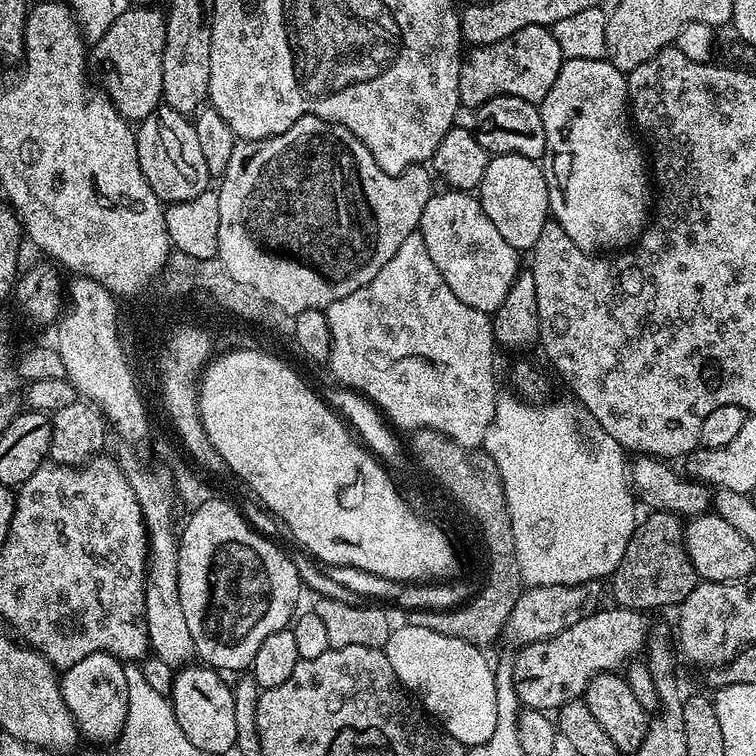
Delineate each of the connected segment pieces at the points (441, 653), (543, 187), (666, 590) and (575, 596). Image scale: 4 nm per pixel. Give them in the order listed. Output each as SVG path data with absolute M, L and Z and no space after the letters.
M409 624L393 627L382 651L401 685L422 700L423 709L465 747L489 740L497 726L497 690L493 665L477 645L426 627Z
M502 154L489 159L478 189L478 199L498 234L517 250L532 249L538 242L538 234L542 234L542 226L546 226L550 219L548 183L543 167L530 158L522 158L522 154Z
M653 512L647 513L648 517L641 519L636 525L634 534L626 546L626 554L622 554L622 562L613 570L610 577L610 596L617 605L622 608L632 608L635 612L647 613L648 608L668 608L679 606L694 590L698 583L698 577L694 566L688 557L688 551L684 545L684 525L685 521L677 516L675 512Z
M598 580L574 586L538 587L533 585L521 591L513 610L510 612L506 626L501 632L501 637L504 642L508 641L514 645L514 648L524 647L534 641L548 640L597 611L602 602L600 600L603 592L605 595L605 585Z

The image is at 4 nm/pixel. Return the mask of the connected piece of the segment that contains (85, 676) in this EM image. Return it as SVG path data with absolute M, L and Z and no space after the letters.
M95 652L70 666L60 680L62 698L74 718L79 735L96 744L108 744L124 730L128 713L128 687L124 664L109 652Z

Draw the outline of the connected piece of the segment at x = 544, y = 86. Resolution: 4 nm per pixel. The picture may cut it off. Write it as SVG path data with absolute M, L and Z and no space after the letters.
M526 26L510 34L510 38L502 38L502 42L482 44L469 52L472 53L467 53L460 65L460 102L469 110L499 96L526 98L526 102L540 105L550 94L550 86L554 86L554 78L558 78L558 70L566 59L548 26Z

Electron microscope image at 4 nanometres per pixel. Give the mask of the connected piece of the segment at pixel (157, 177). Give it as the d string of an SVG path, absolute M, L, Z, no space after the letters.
M167 106L155 108L147 118L139 121L135 133L138 166L146 182L150 182L150 190L154 190L161 202L165 205L186 202L209 191L206 161L198 143L198 134L187 115Z

